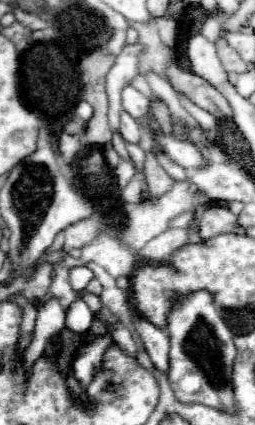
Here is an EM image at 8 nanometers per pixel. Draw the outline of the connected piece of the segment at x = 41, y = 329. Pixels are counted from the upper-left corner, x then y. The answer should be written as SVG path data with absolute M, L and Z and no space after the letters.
M57 297L47 299L41 307L39 307L39 315L37 315L37 323L35 323L35 333L33 333L33 341L27 347L25 353L25 363L27 363L27 371L31 369L33 361L43 353L45 343L59 333L65 327L65 309L61 307Z

